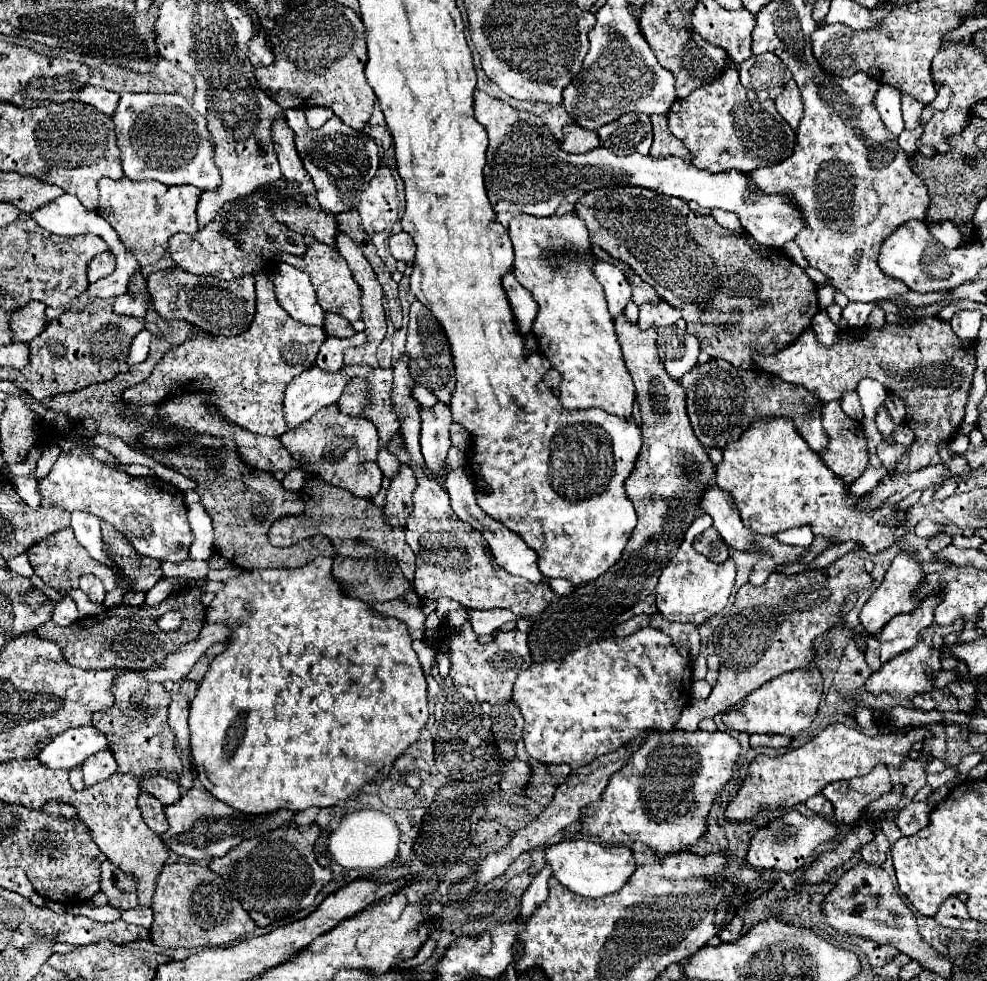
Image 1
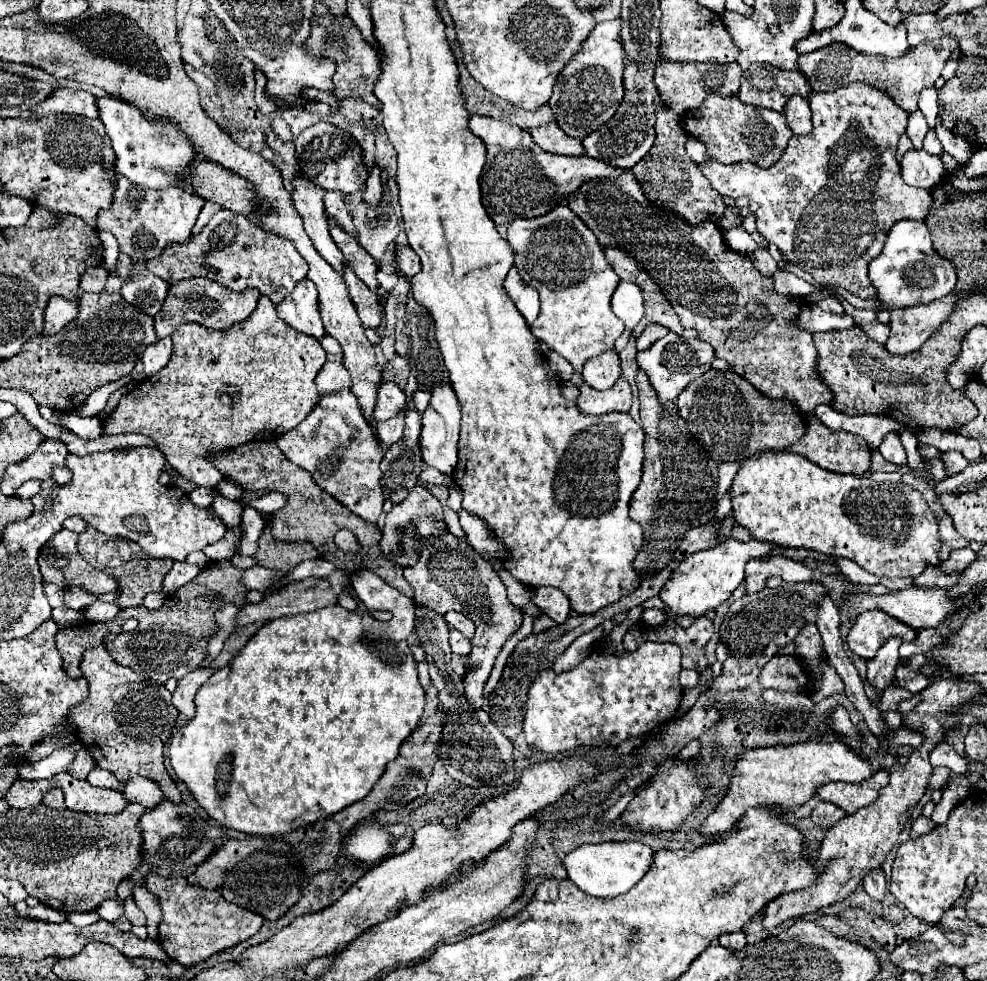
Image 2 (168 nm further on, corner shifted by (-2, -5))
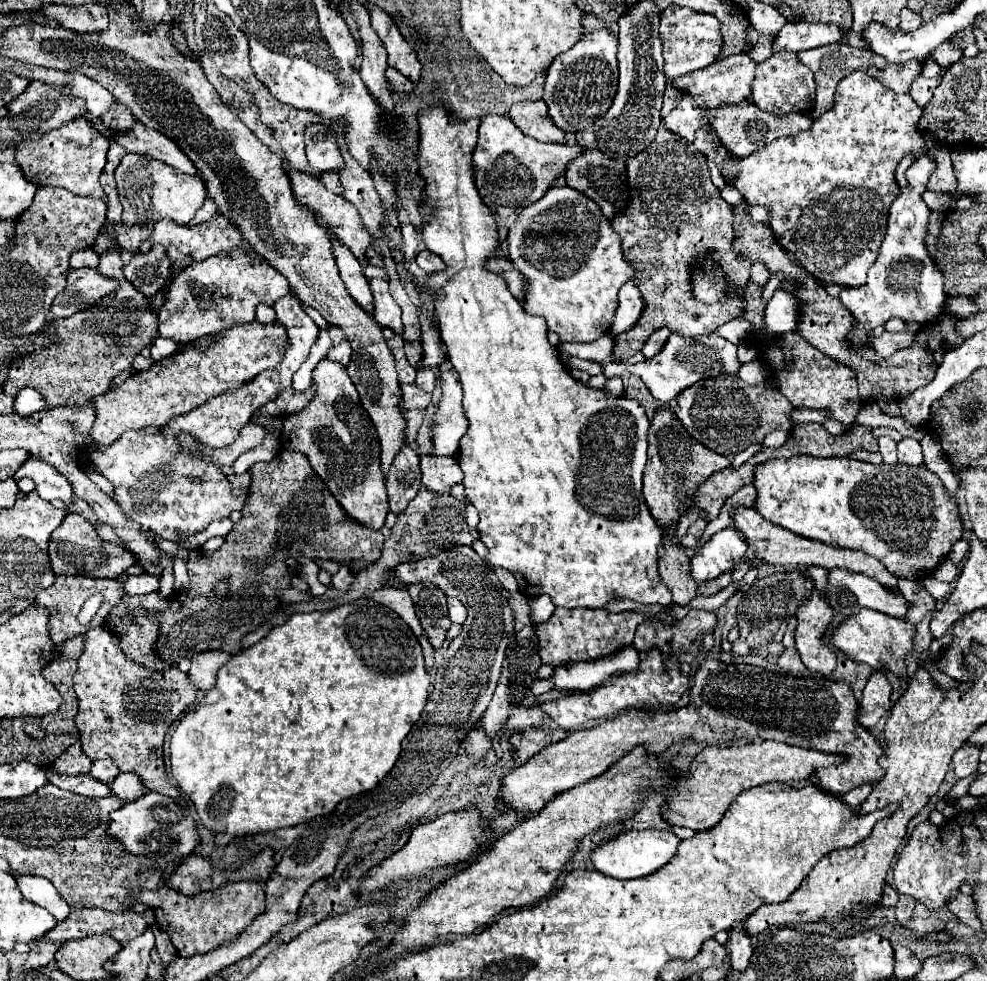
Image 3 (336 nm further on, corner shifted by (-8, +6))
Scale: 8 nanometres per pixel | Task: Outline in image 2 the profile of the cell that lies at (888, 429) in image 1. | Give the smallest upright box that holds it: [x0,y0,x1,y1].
[879,432,907,466]

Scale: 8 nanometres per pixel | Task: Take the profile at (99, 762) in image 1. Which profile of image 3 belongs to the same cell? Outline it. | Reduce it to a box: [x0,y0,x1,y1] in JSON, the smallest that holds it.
[89,759,119,783]

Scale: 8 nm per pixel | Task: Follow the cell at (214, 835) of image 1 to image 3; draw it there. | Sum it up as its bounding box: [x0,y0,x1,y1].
[105,791,199,861]

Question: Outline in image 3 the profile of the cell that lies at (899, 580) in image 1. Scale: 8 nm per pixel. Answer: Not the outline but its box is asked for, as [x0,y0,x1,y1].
[831,609,915,677]

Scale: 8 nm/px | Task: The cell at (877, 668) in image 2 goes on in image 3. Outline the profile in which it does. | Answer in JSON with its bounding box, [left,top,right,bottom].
[857,671,891,729]

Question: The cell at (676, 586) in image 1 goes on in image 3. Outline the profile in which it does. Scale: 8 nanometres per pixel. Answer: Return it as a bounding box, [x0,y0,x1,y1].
[691,529,747,583]

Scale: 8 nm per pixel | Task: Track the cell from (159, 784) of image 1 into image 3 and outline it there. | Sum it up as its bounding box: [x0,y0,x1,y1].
[111,773,143,801]

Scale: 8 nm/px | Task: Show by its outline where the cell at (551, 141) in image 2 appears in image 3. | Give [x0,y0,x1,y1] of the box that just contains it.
[507,101,565,143]

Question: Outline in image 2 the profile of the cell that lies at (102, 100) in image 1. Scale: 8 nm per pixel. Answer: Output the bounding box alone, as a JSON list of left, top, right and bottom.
[31,88,99,118]

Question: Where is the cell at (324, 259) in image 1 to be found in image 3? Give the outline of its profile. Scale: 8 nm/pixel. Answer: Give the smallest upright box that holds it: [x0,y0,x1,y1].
[371,279,403,333]

